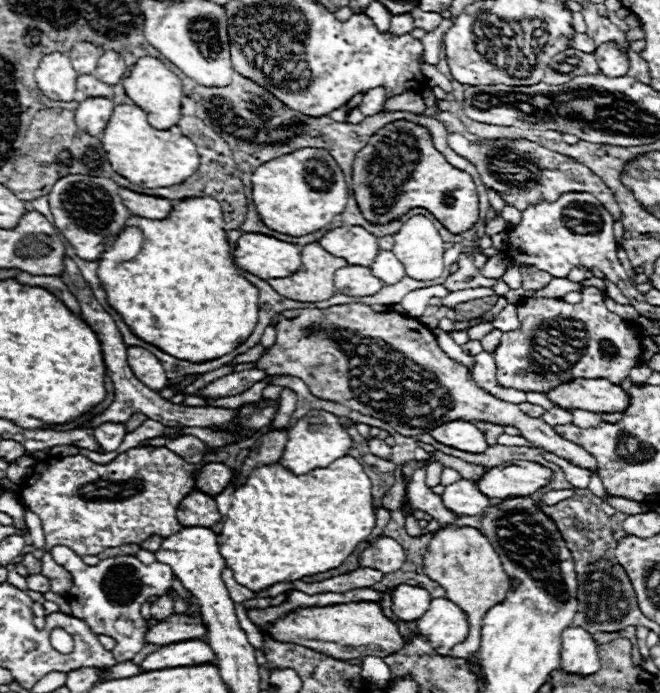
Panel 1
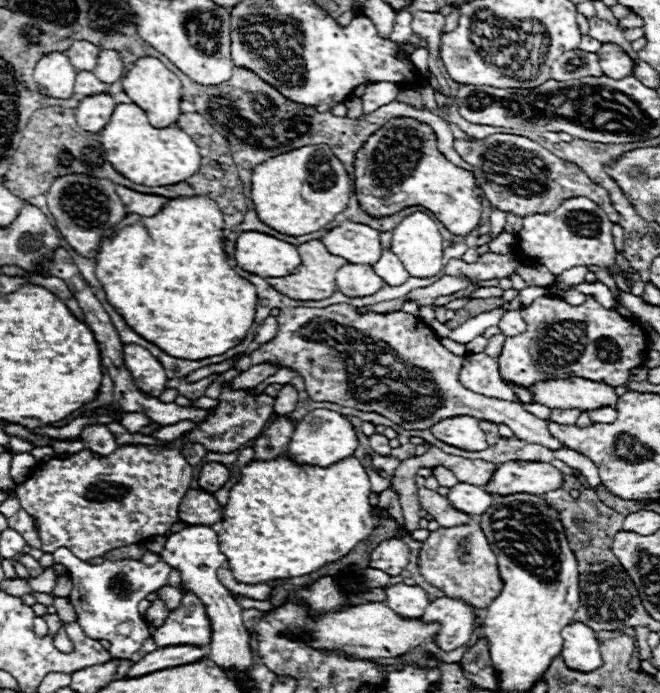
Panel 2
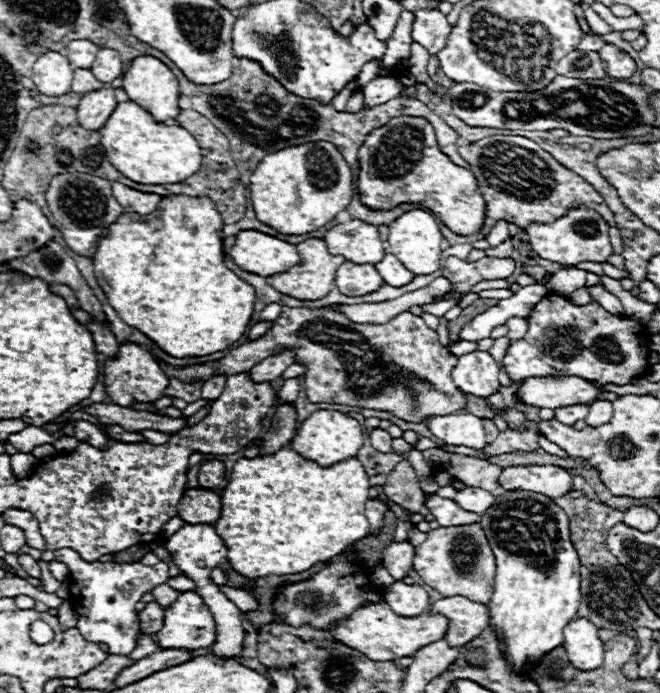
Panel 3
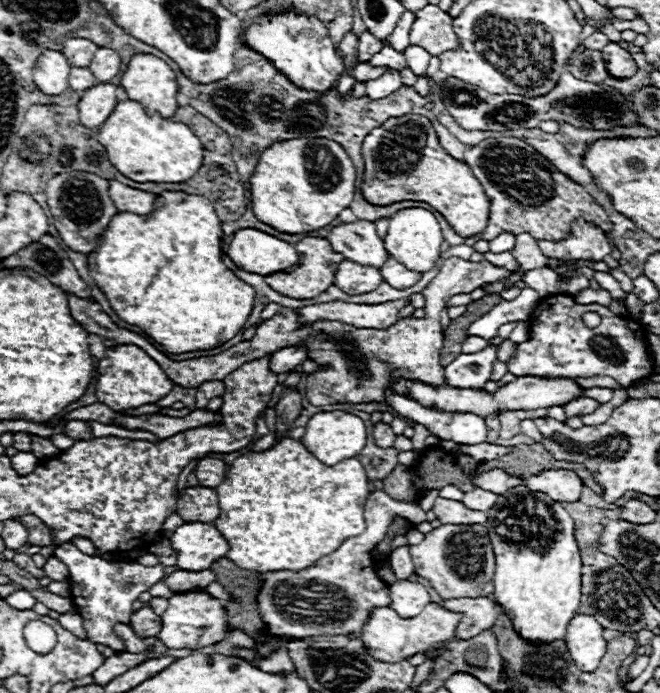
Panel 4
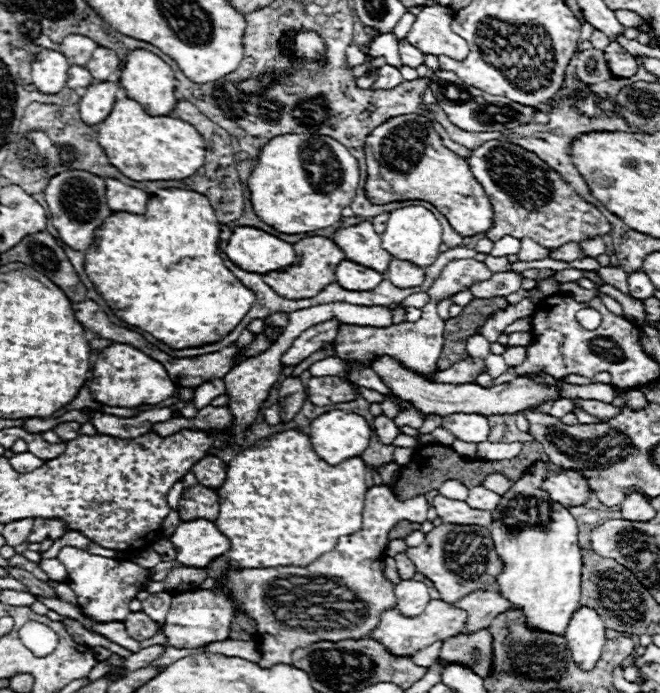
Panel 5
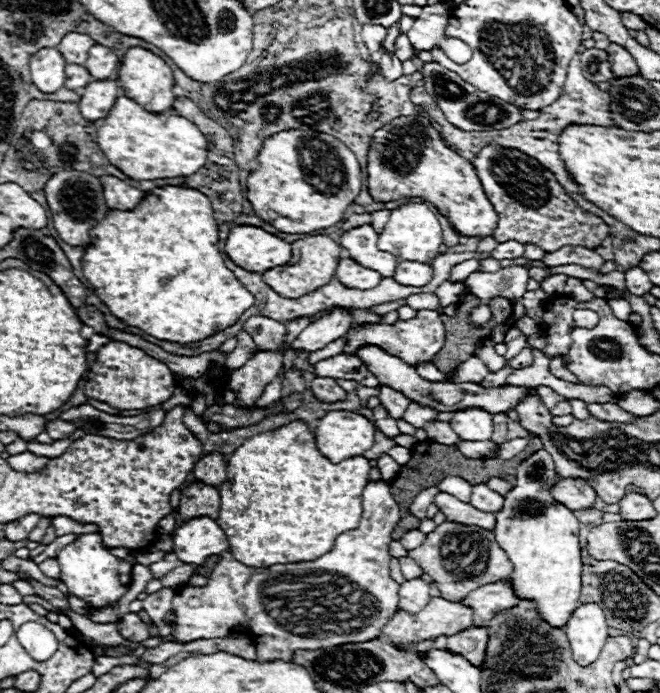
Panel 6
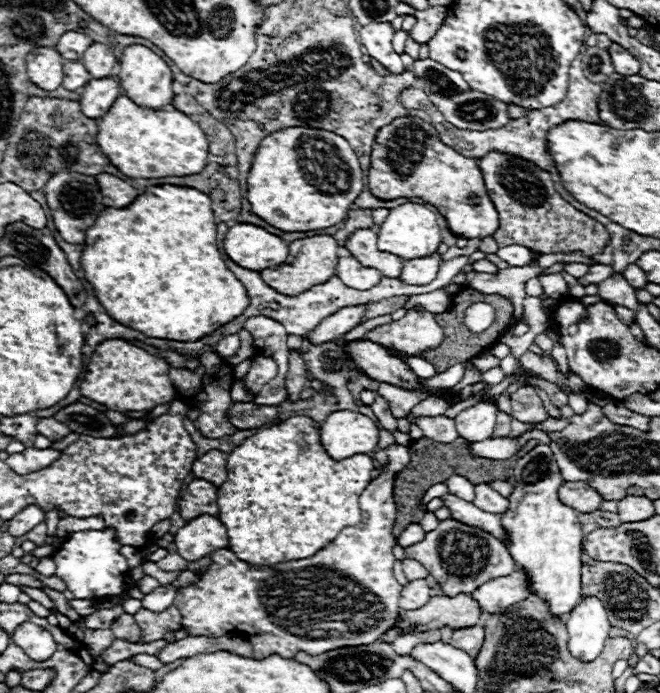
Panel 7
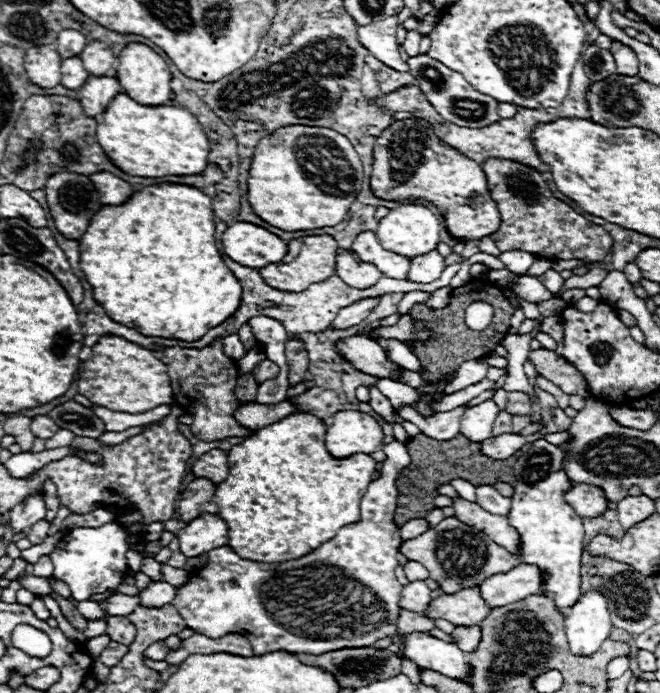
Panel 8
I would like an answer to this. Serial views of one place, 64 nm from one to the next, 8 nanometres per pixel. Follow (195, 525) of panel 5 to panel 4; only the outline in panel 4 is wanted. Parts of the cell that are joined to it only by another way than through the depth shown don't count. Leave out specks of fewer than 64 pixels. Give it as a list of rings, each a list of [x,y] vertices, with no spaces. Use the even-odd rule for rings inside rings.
[[[186,522],[170,536],[172,550],[178,554],[178,568],[202,572],[228,552],[228,542],[214,524]]]

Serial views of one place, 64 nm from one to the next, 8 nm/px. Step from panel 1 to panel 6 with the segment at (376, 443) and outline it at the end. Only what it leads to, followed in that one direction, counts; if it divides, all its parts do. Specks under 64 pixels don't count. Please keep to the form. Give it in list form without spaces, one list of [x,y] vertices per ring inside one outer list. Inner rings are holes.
[[[380,406],[374,410],[374,422],[378,426],[378,430],[386,436],[386,438],[396,438],[400,432],[398,432],[398,426],[396,426],[396,420],[392,416],[388,416],[388,412]]]

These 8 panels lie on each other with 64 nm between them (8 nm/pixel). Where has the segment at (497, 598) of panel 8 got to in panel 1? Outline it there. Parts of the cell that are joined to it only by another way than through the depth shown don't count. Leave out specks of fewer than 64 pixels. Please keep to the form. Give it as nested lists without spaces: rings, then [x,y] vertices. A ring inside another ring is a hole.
[[[434,598],[428,612],[416,620],[416,632],[424,636],[440,656],[448,656],[468,634],[466,612],[450,600]]]

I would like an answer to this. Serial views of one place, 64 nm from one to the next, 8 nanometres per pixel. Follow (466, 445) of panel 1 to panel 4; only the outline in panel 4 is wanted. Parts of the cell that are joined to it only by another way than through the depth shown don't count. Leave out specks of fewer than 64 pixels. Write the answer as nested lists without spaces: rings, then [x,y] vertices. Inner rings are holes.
[[[390,394],[388,400],[390,400],[390,406],[398,414],[408,416],[408,418],[416,420],[418,424],[426,426],[440,440],[452,440],[456,444],[468,444],[468,446],[486,442],[488,428],[486,428],[482,416],[476,416],[470,412],[426,410],[426,408],[418,406],[414,400],[398,396],[398,394]]]

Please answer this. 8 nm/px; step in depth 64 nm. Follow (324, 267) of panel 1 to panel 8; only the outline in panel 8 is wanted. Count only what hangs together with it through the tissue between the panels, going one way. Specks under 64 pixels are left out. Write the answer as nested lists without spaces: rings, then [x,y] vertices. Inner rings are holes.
[[[306,236],[306,238],[296,238],[288,242],[288,254],[284,260],[270,264],[266,268],[260,268],[258,272],[262,274],[264,282],[276,290],[282,292],[302,292],[310,284],[322,282],[334,274],[336,268],[336,250],[338,244],[332,236]]]

